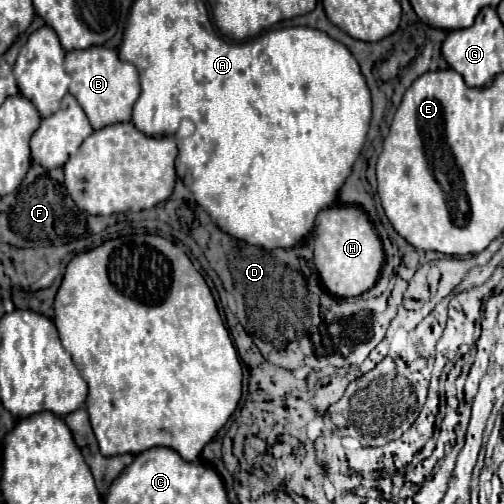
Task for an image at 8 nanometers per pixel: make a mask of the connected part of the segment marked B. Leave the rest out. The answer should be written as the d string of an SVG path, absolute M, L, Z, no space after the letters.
M92 46L88 50L68 52L64 64L66 64L68 76L72 78L68 92L78 100L94 130L130 120L132 104L140 94L138 72L134 64L122 62L116 50L110 50L106 46Z

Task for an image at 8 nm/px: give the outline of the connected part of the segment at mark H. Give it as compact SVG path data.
M330 206L322 210L314 226L314 264L326 290L338 298L354 298L370 290L385 262L380 238L366 212L356 206Z

